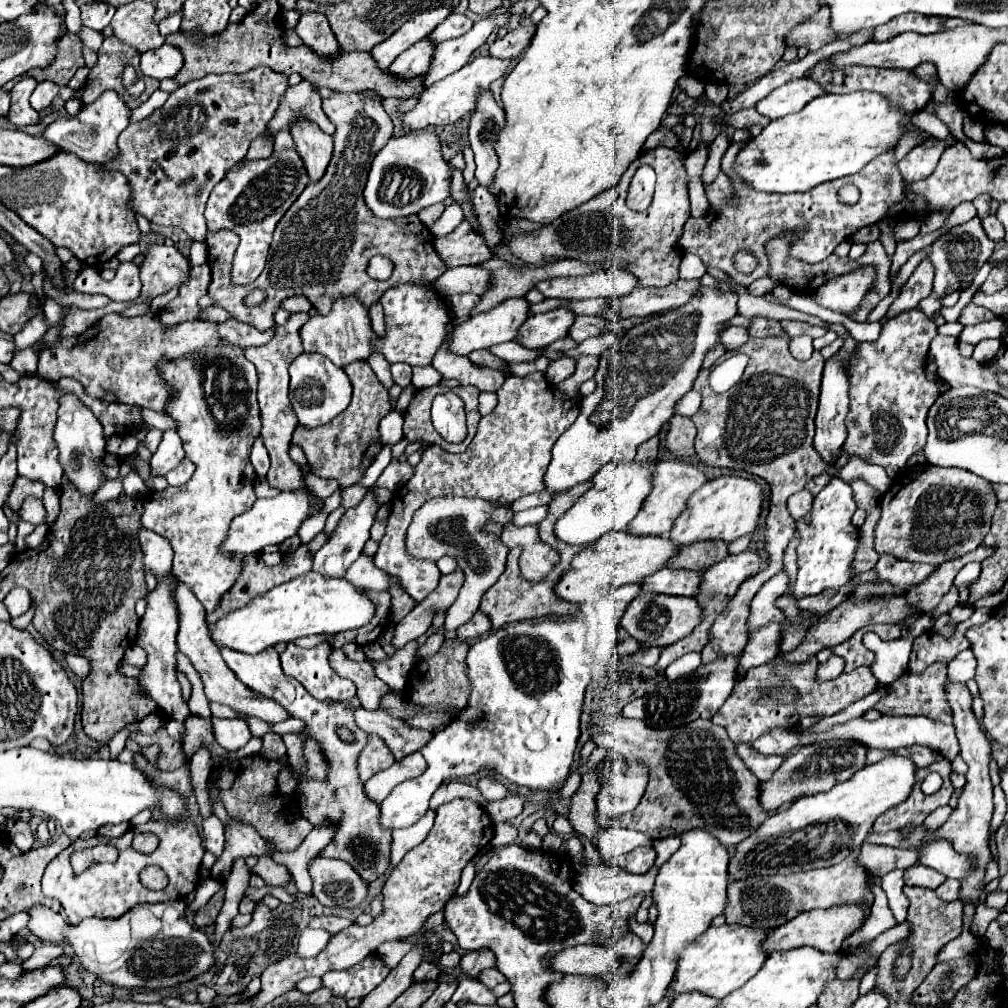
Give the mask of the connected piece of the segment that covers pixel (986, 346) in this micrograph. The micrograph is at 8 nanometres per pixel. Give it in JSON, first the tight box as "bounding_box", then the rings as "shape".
{"bounding_box":[972,338,1000,362],"shape":[[[988,338],[988,340],[982,340],[974,346],[974,354],[972,354],[972,360],[976,362],[988,362],[992,356],[996,356],[1000,348],[1000,340],[996,338]]]}

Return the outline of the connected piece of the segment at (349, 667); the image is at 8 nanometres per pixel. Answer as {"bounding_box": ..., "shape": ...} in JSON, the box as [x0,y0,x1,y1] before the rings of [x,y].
{"bounding_box":[328,648,390,710],"shape":[[[338,648],[330,650],[328,656],[330,666],[336,670],[338,676],[348,678],[356,684],[358,688],[358,698],[362,702],[362,706],[366,710],[376,710],[378,708],[378,700],[382,694],[386,694],[390,688],[374,674],[374,666],[370,660],[362,660],[362,662],[352,662],[348,660]]]}

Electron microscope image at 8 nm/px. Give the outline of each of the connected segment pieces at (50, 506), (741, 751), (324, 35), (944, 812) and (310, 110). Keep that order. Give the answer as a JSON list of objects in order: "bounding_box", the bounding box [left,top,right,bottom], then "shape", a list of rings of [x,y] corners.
[{"bounding_box":[44,488,60,524],"shape":[[[50,488],[50,490],[44,490],[44,506],[46,506],[46,510],[48,510],[48,520],[46,520],[46,524],[50,524],[54,518],[58,518],[58,508],[60,508],[60,498],[58,498],[58,492],[54,490],[54,488]]]},{"bounding_box":[736,742,784,782],"shape":[[[736,742],[736,754],[742,758],[742,762],[746,764],[748,770],[752,770],[756,774],[758,780],[766,782],[774,776],[776,768],[780,768],[780,764],[784,762],[784,756],[764,756],[760,752],[756,752],[752,748],[752,744],[740,744]]]},{"bounding_box":[294,12,338,56],"shape":[[[304,12],[294,30],[306,46],[314,48],[314,52],[318,52],[322,56],[336,54],[336,50],[338,50],[336,36],[330,32],[328,20],[322,12]]]},{"bounding_box":[924,806,954,828],"shape":[[[942,806],[942,808],[938,808],[936,812],[932,812],[932,814],[928,816],[928,820],[924,820],[924,826],[926,826],[926,828],[938,828],[938,826],[942,826],[942,824],[948,820],[948,816],[950,816],[952,810],[954,810],[952,806]]]},{"bounding_box":[270,80,334,140],"shape":[[[302,80],[296,86],[288,88],[288,96],[284,96],[284,104],[276,110],[276,116],[270,120],[270,138],[274,140],[280,130],[290,130],[290,126],[298,120],[310,120],[318,124],[318,128],[326,134],[334,134],[334,124],[322,110],[322,96],[314,90],[316,84],[310,80]]]}]

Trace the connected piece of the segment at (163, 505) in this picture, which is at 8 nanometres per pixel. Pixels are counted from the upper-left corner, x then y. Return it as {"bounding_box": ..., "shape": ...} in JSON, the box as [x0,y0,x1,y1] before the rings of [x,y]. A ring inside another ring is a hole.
{"bounding_box":[140,348,260,614],"shape":[[[204,348],[192,356],[186,356],[186,360],[174,360],[160,364],[162,376],[166,376],[172,396],[168,404],[168,414],[180,424],[180,438],[184,440],[184,452],[186,456],[196,464],[194,476],[184,486],[168,486],[166,490],[154,492],[150,500],[144,502],[144,512],[140,516],[140,522],[144,528],[154,530],[156,534],[168,538],[174,550],[174,574],[178,580],[190,586],[194,596],[202,602],[208,614],[216,610],[216,604],[220,604],[222,596],[236,584],[236,580],[242,574],[244,568],[244,554],[230,554],[222,552],[222,544],[228,538],[230,522],[248,512],[252,504],[256,502],[254,494],[254,482],[256,482],[256,470],[250,464],[250,444],[254,436],[260,432],[260,410],[256,400],[256,368],[252,362],[244,358],[242,348]],[[220,420],[238,420],[236,426],[224,426]]]}

